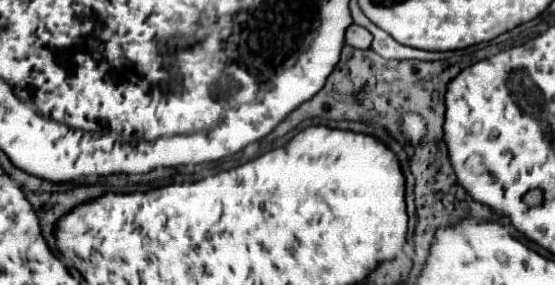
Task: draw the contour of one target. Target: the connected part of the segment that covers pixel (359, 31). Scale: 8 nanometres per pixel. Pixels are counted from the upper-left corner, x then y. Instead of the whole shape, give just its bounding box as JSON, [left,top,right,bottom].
[345,25,371,49]

